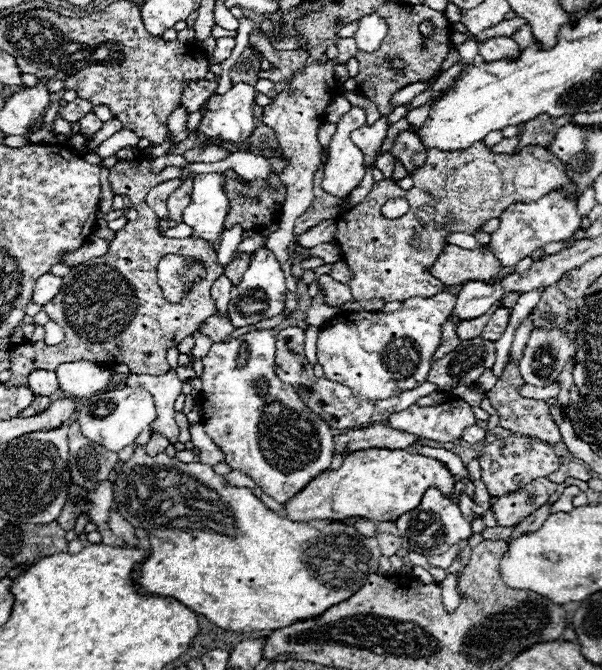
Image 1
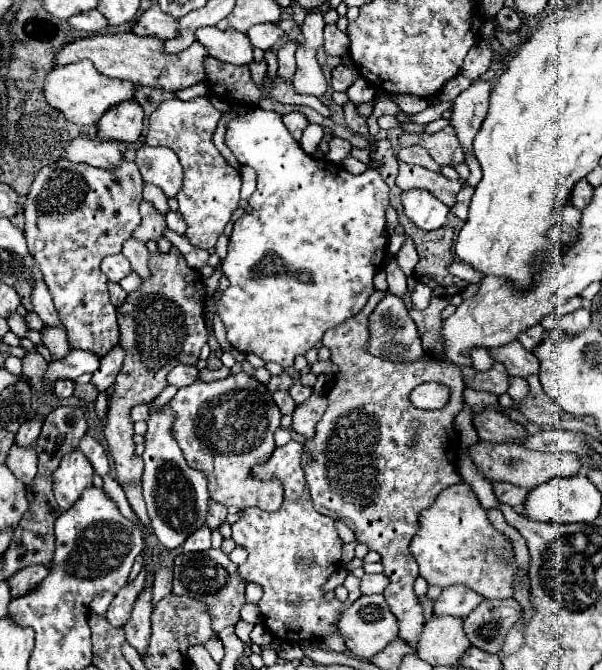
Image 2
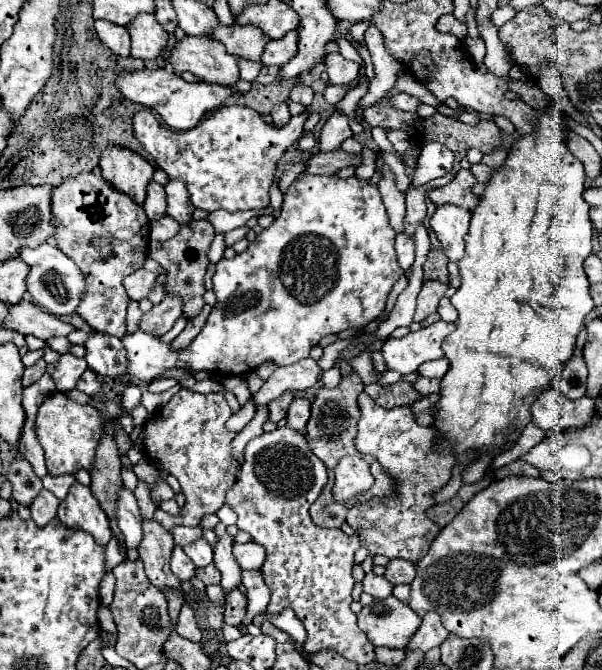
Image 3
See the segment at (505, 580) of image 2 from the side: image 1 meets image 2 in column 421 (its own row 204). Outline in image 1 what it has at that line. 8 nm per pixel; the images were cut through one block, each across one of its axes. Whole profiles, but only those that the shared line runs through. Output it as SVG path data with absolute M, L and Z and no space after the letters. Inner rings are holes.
M558 190L542 196L530 204L512 204L500 216L500 228L492 232L490 248L502 266L516 266L524 256L530 256L538 248L548 242L560 242L570 238L580 226L580 218L576 212L576 200L566 200Z

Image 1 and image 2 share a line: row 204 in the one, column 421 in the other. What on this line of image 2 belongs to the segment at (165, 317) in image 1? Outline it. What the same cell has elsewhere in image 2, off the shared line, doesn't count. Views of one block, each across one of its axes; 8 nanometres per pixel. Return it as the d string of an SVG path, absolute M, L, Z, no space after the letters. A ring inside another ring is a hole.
M446 126L442 128L440 132L436 134L410 134L410 132L404 132L400 136L400 146L414 146L414 144L420 144L422 148L428 150L428 154L440 164L440 166L454 166L454 164L460 164L464 162L464 154L460 150L460 144L456 142L456 134L454 134L454 128L452 126Z

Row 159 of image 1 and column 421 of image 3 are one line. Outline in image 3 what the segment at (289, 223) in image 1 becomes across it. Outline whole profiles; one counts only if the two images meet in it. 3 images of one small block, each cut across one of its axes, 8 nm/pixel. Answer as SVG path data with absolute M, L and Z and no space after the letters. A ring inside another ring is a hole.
M430 280L422 284L422 290L418 294L418 304L416 304L416 314L414 314L414 322L422 322L426 316L434 314L438 308L440 298L446 296L448 284L438 282L438 280Z

